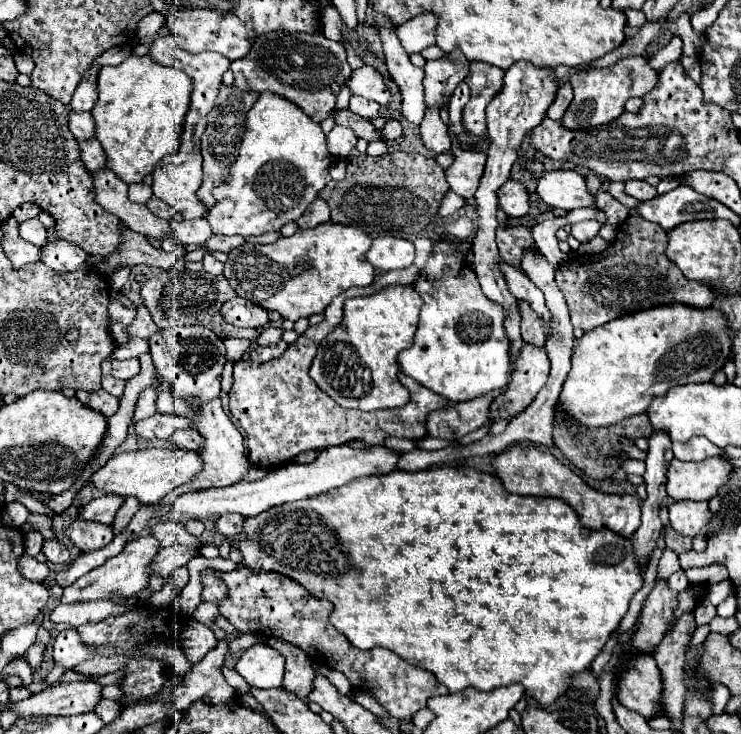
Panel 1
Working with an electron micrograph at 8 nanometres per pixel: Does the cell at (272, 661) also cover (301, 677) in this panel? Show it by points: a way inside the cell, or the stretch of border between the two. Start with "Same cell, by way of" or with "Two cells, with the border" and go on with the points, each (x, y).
Two cells, with the border (264, 643), (281, 652), (285, 658), (283, 687)

